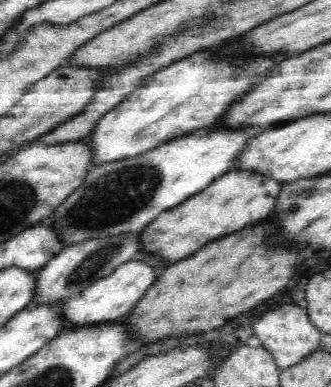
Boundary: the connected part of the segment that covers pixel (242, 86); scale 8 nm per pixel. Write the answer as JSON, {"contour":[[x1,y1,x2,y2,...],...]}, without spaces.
{"contour":[[205,49,151,74,139,89,111,112,104,114,96,125,95,138,91,138,91,146,88,146,92,166,134,157,176,138,191,135,194,131,203,129,203,126,211,126,212,123,224,118,224,112,235,102,235,98,247,94,257,83,264,82,276,64,276,59,262,56,239,57,237,62,228,62,228,58,212,57,211,49]]}

